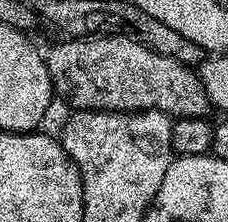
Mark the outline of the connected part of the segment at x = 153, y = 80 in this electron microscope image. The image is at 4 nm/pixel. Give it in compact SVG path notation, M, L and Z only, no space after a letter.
M103 36L102 38L94 38L93 40L81 40L79 38L64 38L61 39L61 44L53 46L49 52L46 52L48 61L48 73L52 79L52 86L57 97L60 96L68 104L73 104L71 107L76 110L85 112L164 112L167 116L179 118L194 118L195 116L207 117L210 111L210 103L206 90L203 88L203 83L200 81L199 75L189 65L178 62L174 58L166 58L162 54L158 54L154 50L150 50L146 46L142 46L138 42L130 42L130 38L122 38L121 36Z

